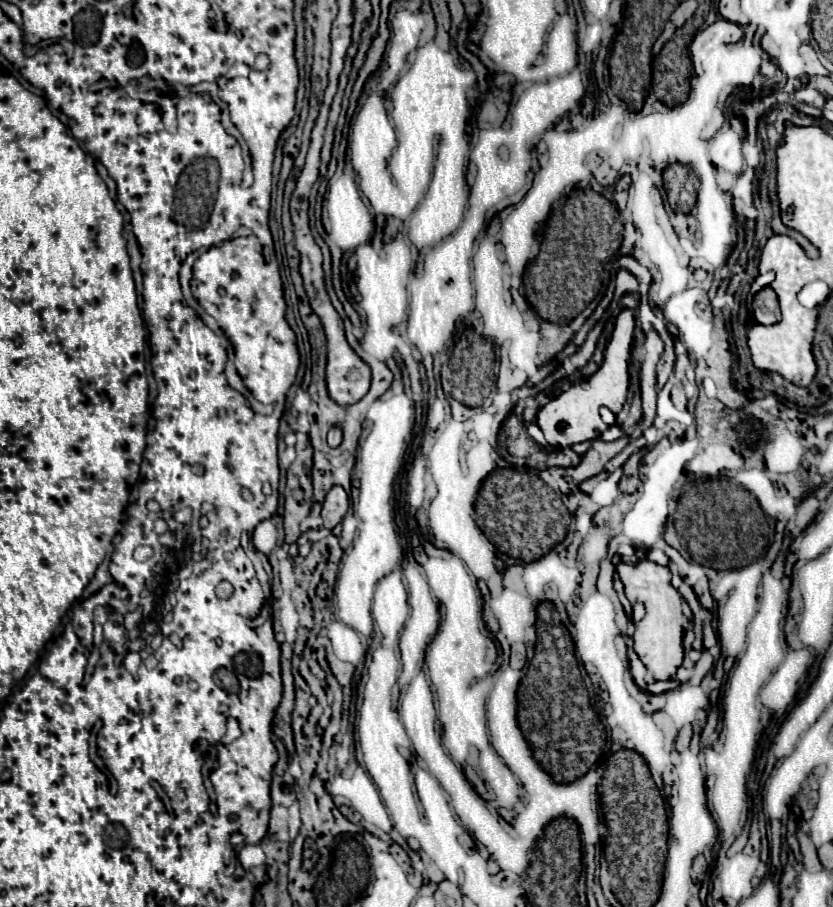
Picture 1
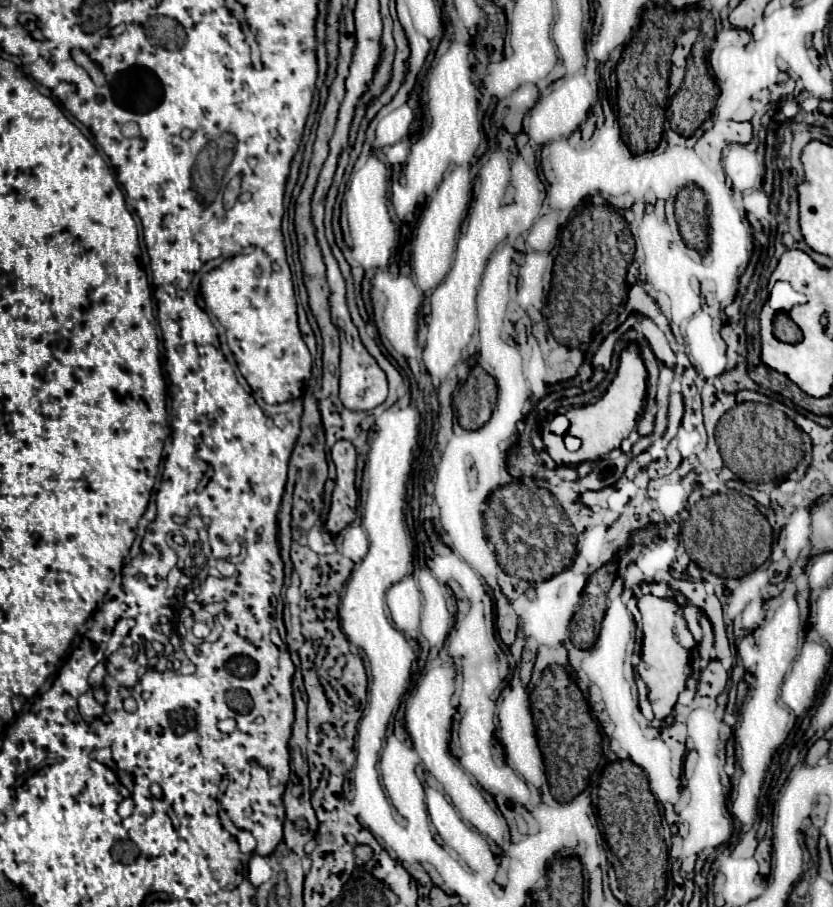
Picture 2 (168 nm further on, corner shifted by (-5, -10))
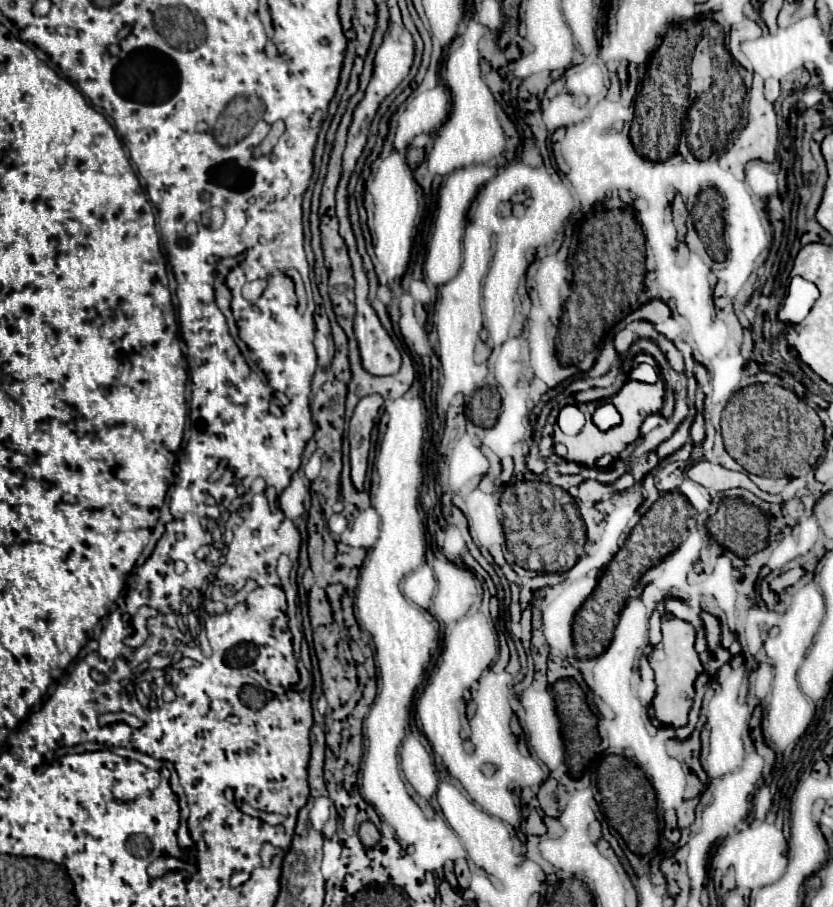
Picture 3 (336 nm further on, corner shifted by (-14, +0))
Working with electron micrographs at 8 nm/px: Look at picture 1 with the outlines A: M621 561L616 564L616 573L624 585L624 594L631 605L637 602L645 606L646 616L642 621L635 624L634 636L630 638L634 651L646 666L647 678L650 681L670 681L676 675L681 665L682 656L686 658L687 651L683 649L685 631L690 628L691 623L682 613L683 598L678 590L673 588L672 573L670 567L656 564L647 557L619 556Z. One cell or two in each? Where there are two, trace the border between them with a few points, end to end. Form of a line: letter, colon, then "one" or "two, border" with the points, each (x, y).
A: one

